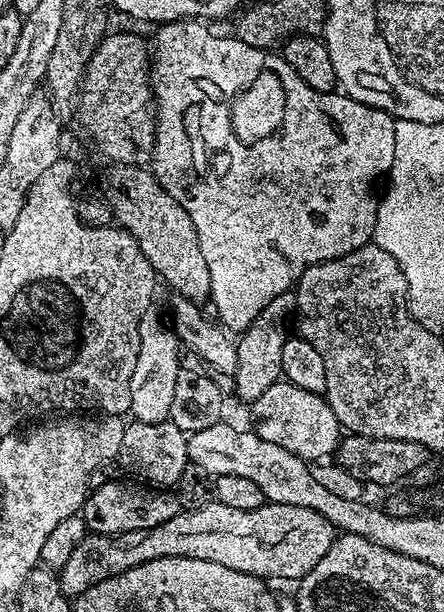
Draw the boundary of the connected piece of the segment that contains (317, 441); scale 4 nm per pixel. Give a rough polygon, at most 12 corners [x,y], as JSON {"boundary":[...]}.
{"boundary":[[283,378],[251,401],[251,427],[327,461],[342,429],[327,399]]}

